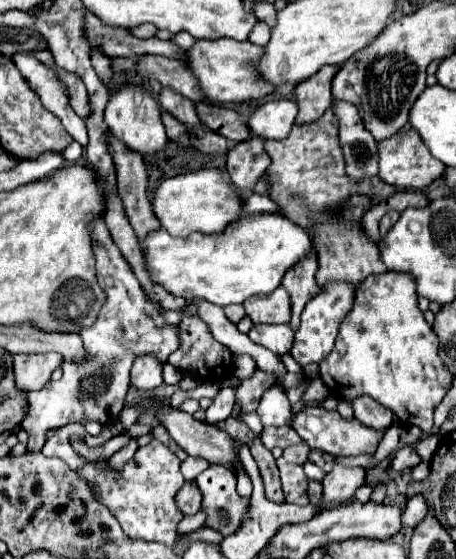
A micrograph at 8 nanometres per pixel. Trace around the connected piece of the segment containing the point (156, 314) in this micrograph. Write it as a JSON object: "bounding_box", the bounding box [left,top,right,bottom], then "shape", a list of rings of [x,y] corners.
{"bounding_box":[22,222,180,452],"shape":[[[104,222],[94,224],[94,254],[98,284],[106,294],[106,302],[100,308],[94,326],[80,330],[92,332],[90,336],[82,334],[84,360],[64,362],[62,380],[46,384],[38,392],[28,392],[28,414],[22,422],[22,428],[30,436],[28,452],[40,452],[46,442],[46,432],[58,428],[60,424],[80,420],[110,424],[118,420],[128,390],[128,372],[132,368],[132,362],[138,356],[152,354],[160,360],[160,364],[166,364],[168,356],[180,346],[178,326],[168,324],[162,318],[162,306],[148,298],[128,262],[122,258]]]}

